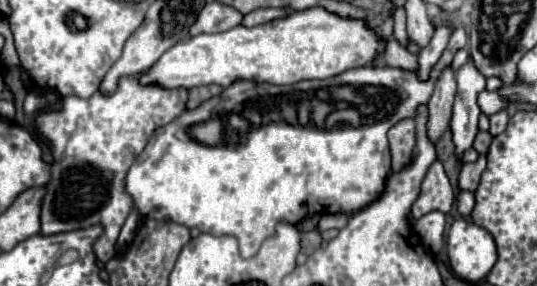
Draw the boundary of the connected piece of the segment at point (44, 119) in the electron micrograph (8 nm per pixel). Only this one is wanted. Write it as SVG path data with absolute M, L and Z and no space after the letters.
M125 76L119 80L119 86L113 94L103 94L101 90L97 90L91 98L67 96L63 98L59 110L53 108L39 110L35 114L35 126L37 132L51 144L51 154L53 154L51 180L45 184L47 192L41 200L41 234L51 236L99 224L103 226L103 234L93 244L93 250L101 262L111 260L115 256L115 244L121 226L129 216L129 212L133 210L133 200L125 192L125 174L129 166L135 162L137 154L145 148L149 136L157 128L177 118L185 110L185 102L187 102L185 88L165 90L159 86L141 86L137 76Z

